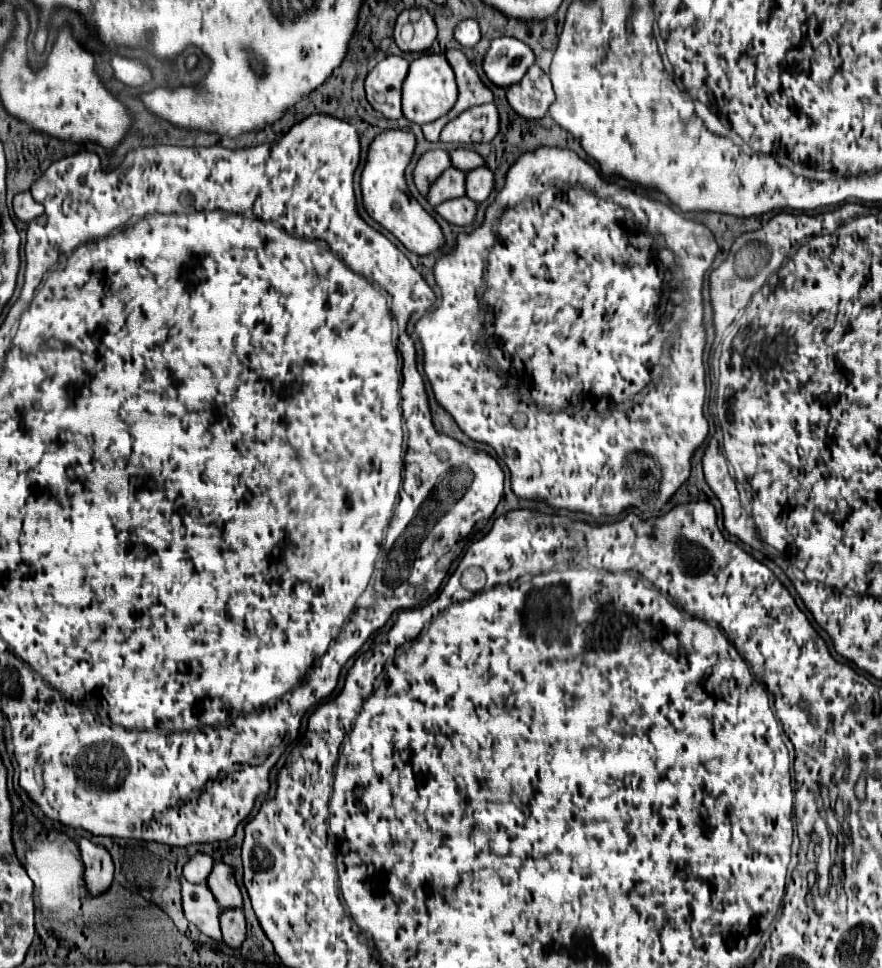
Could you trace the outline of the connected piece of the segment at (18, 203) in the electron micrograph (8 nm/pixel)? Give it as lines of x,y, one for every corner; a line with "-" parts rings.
19,193
13,197
13,211
17,219
21,219
23,223
29,223
35,217
43,215
43,205
35,203
35,199
31,199
29,193

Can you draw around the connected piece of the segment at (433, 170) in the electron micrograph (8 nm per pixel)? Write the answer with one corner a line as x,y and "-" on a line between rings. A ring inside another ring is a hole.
445,149
427,151
427,153
419,159
419,163
417,163
415,171
413,171
413,179
415,179
417,189
419,189
423,195
427,195
427,193
429,193
429,187
435,183
435,179
439,179
441,173
443,173
445,169
449,169
449,167
451,167
449,151
445,151

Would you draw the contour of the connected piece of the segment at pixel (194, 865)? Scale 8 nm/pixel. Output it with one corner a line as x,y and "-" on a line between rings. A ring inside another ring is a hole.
197,853
185,865
183,877
189,883
205,883
207,881
207,875
211,873
211,869
213,869
213,859
209,855
205,855
205,853

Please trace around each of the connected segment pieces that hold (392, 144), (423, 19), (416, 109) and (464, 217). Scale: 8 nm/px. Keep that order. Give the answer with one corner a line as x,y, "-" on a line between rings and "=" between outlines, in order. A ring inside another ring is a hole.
395,129
377,135
369,147
367,165
361,173
361,193
363,193
363,205
367,213
377,223
381,223
387,231
391,231
411,253
429,255
433,251
439,251
445,245
445,237
439,223
409,193
409,187
405,183
405,169
413,159
415,145
417,139
409,131
=
405,9
395,23
395,43
405,53
421,53
431,47
437,27
427,9
=
427,53
415,59
409,67
409,75
403,83
403,115
419,125
431,123
443,117
457,101
457,83
455,73
445,55
=
459,197
459,199
453,199
453,201
447,201
447,203
441,203
437,207
437,213
453,223
453,225
461,225
461,227
467,227
467,225
473,225
475,221
475,215
477,215
477,203
471,201
469,197

